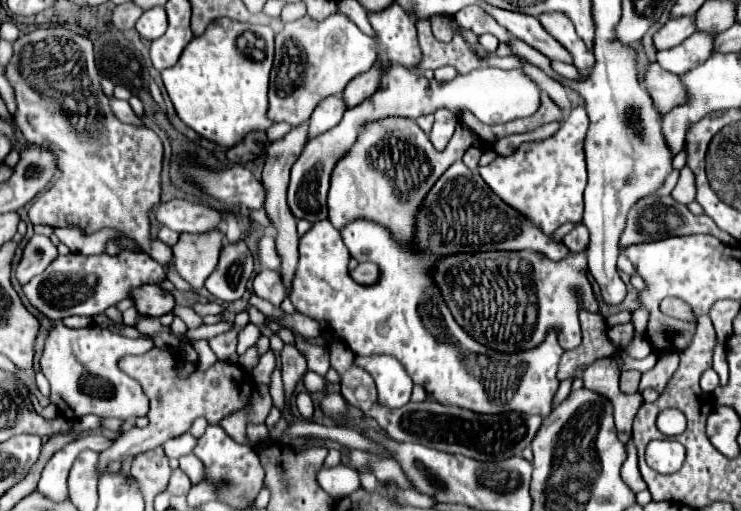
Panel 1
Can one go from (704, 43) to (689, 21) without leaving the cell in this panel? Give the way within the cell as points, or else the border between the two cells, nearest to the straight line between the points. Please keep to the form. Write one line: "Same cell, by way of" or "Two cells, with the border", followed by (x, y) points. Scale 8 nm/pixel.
Two cells, with the border (658, 51), (667, 50), (668, 48), (678, 46), (678, 44), (684, 42), (686, 38), (689, 38), (692, 34), (694, 34), (694, 32), (697, 31)

